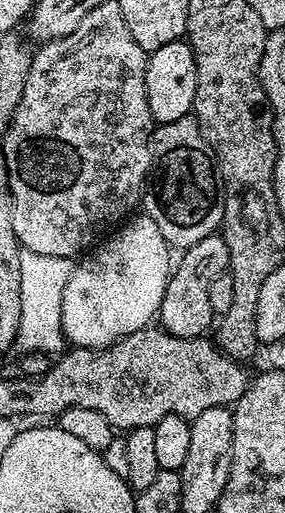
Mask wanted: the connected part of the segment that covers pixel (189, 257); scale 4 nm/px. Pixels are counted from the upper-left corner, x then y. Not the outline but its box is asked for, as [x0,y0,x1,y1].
[157,232,231,338]

